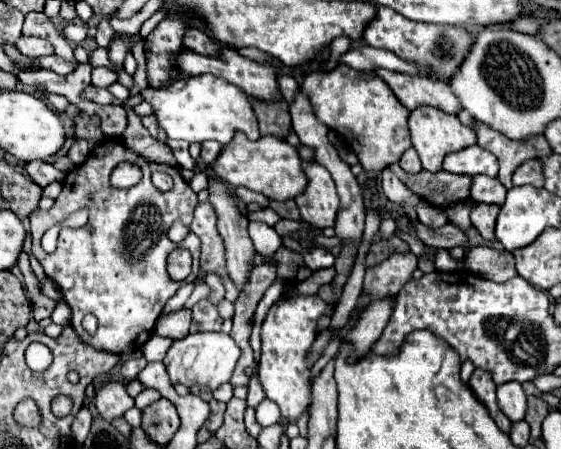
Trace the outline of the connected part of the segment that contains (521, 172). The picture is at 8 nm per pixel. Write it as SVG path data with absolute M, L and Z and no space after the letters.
M526 160L524 164L520 164L512 176L512 184L514 186L524 186L524 184L532 184L536 188L540 188L544 184L544 176L542 176L542 164L538 160Z

